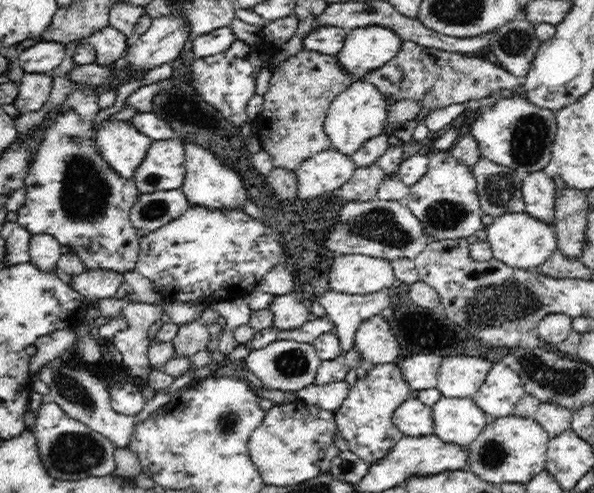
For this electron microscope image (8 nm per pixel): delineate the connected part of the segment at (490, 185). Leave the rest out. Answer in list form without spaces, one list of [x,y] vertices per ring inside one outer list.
[[[481,156],[471,167],[483,213],[493,218],[503,213],[523,213],[523,174]]]

